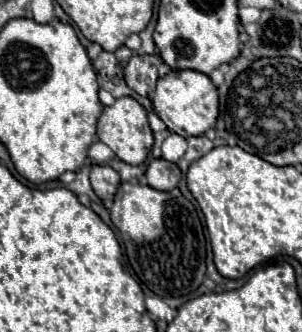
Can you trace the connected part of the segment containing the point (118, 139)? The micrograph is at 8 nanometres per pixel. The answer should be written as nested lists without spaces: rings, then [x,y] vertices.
[[[121,97],[113,105],[103,107],[97,123],[97,137],[99,141],[107,143],[107,147],[111,147],[111,151],[115,151],[121,161],[129,165],[141,165],[153,147],[153,133],[147,123],[147,111],[133,97]]]

